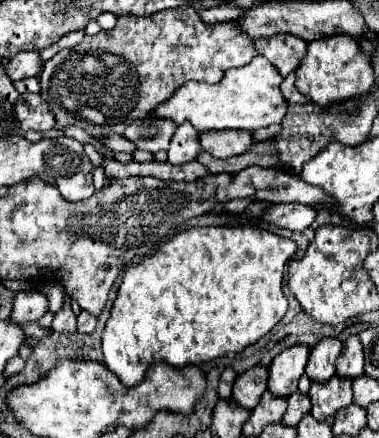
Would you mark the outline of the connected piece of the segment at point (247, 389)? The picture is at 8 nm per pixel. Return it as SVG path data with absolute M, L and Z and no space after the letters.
M256 365L236 377L232 387L232 399L238 405L244 405L246 409L254 409L254 405L266 391L266 383L268 383L268 369Z

